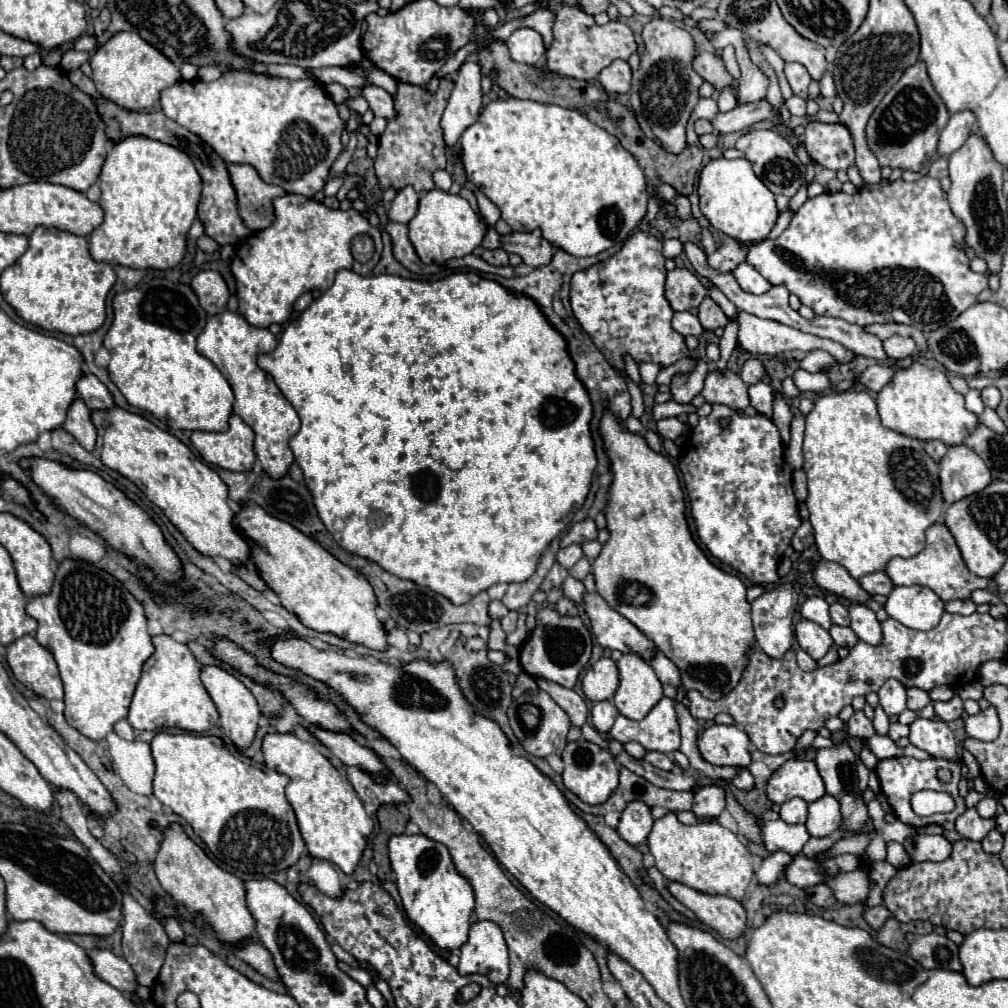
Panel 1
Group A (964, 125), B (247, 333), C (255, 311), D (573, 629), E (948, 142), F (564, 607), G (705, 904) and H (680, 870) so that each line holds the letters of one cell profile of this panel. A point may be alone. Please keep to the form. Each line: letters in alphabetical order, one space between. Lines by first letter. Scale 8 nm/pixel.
A E
B
C
D
F
G
H

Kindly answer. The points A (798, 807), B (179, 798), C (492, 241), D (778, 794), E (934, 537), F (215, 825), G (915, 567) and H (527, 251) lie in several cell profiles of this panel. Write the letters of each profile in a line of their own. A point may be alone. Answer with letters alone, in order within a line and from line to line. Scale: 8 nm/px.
A
B F
C
D
E G
H

